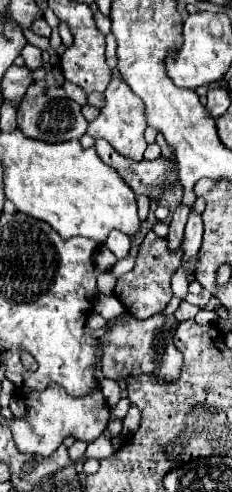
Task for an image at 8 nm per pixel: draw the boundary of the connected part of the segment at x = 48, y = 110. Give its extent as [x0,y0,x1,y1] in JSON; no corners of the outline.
[17,80,87,142]

